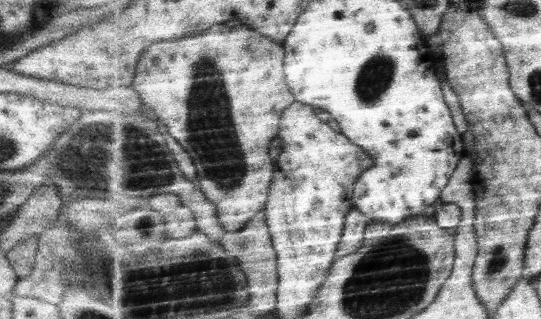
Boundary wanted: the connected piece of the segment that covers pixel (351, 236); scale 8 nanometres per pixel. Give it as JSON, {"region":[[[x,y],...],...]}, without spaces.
{"region":[[[354,207],[350,211],[349,217],[346,218],[346,231],[342,234],[342,251],[337,252],[336,262],[362,250],[365,245],[366,229],[369,229],[370,223],[374,222],[365,212],[360,211],[360,208]]]}

